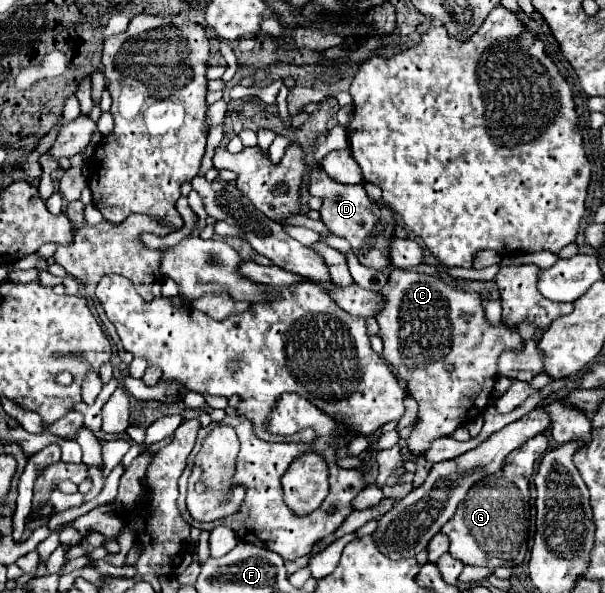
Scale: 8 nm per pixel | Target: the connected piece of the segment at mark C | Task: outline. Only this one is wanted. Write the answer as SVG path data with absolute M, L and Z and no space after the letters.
M394 269L390 273L390 281L380 289L380 295L384 297L384 307L376 313L376 321L380 325L380 337L384 341L382 359L398 371L398 377L406 383L406 391L416 399L420 407L420 421L414 425L412 435L406 439L408 449L414 455L420 455L430 447L430 441L452 435L454 429L462 425L462 421L468 423L486 409L496 381L498 355L504 349L520 349L524 341L504 323L492 327L486 321L482 297L478 293L466 293L457 287L450 287L438 275Z

